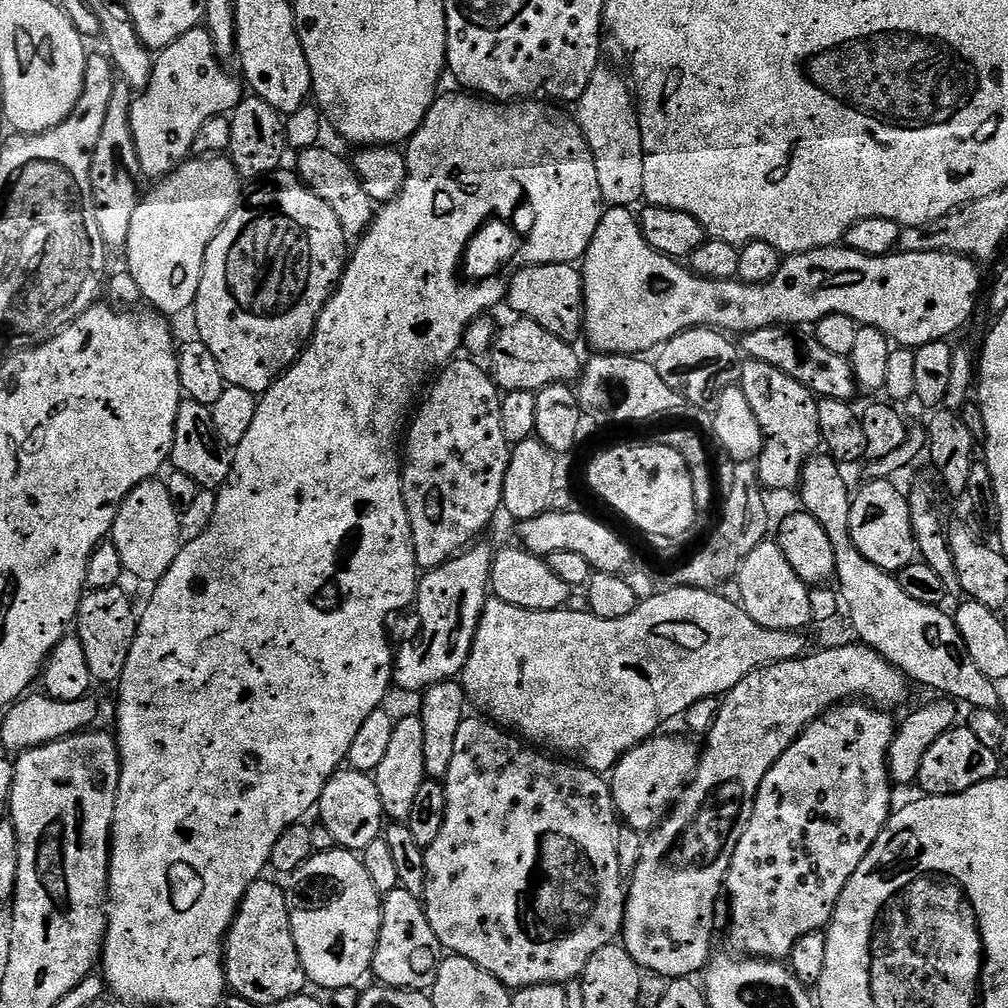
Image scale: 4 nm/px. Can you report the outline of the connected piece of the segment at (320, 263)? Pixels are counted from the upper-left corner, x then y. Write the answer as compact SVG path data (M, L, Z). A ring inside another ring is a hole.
M295 171L272 172L263 180L255 181L251 188L252 193L249 196L247 193L238 207L230 214L230 218L226 218L222 230L218 230L218 234L214 234L214 238L206 250L204 269L202 278L198 282L198 294L194 305L194 313L196 312L195 335L210 350L210 354L214 354L214 358L218 358L218 366L222 366L222 378L225 385L263 394L272 387L275 380L280 379L299 360L301 352L311 341L322 310L328 305L329 298L344 277L344 266L350 255L350 240L344 235L342 222L338 222L338 214L334 214L334 210L330 210L330 206L326 206L326 202L322 202L322 198L318 198L318 194L310 191Z

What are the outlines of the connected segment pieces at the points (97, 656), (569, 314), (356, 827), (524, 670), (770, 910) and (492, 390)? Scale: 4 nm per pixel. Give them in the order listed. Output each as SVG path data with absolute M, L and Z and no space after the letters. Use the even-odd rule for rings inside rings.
M123 587L94 588L80 603L74 625L75 635L80 637L82 648L86 650L86 664L90 666L93 681L115 685L122 670L126 670L126 658L130 658L130 646L134 646L138 608L123 592Z
M533 264L530 268L520 269L512 275L512 281L508 284L506 304L516 311L517 317L538 322L567 344L575 345L576 339L581 339L584 326L584 278L576 264Z
M341 770L335 772L326 782L326 790L322 790L322 798L318 805L319 823L330 830L337 846L345 852L362 854L370 842L381 839L386 827L386 817L382 810L382 798L378 798L378 786L375 779L367 772Z
M671 586L657 591L655 596L637 603L633 612L626 614L626 618L598 618L592 612L568 612L569 610L557 610L555 612L531 612L518 606L510 606L506 602L490 598L484 604L483 616L479 620L478 630L475 632L475 640L472 643L470 658L460 675L460 683L464 687L465 697L472 701L483 711L487 719L519 734L525 741L547 750L560 758L567 758L575 762L581 768L588 768L592 772L601 774L611 773L616 764L631 748L637 748L643 740L651 740L661 731L660 728L667 720L683 717L694 702L702 702L702 698L711 696L723 697L742 678L749 676L756 668L765 668L767 664L777 664L787 660L798 660L809 651L808 640L803 631L766 629L754 622L741 607L734 602L726 602L719 591L706 588L673 588Z
M868 702L838 704L835 708L822 713L809 728L804 729L804 733L785 750L782 758L778 758L778 762L770 766L766 778L762 778L762 786L756 795L752 814L748 817L745 830L740 835L740 841L734 850L734 858L730 862L726 881L726 904L728 900L728 912L732 915L732 940L741 948L739 949L741 953L751 954L762 960L784 962L794 950L794 942L798 942L798 938L806 938L806 934L824 932L831 924L832 915L838 906L838 898L842 890L846 890L846 882L854 878L854 870L862 866L862 858L870 854L870 846L878 842L878 834L882 834L882 830L888 825L888 817L894 811L894 803L892 804L894 781L888 774L888 748L896 736L898 724L895 719L892 721L892 716L891 711Z
M454 358L448 364L440 369L435 377L434 383L427 389L428 397L415 409L414 415L411 417L410 423L406 428L406 443L402 448L402 494L406 502L406 514L410 518L410 530L412 531L412 541L414 542L414 554L416 555L417 569L427 570L429 568L437 568L446 562L450 562L455 556L472 547L481 539L480 536L492 524L492 519L496 516L496 511L501 511L504 499L502 498L502 490L506 482L506 470L508 469L508 458L510 455L510 445L506 440L506 435L502 430L502 392L497 388L496 383L492 381L491 375L487 371L484 372L479 368L477 361L472 358L468 360L460 360Z

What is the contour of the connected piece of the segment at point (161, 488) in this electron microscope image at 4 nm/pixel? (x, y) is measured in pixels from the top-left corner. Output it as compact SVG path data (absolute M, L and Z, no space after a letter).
M160 478L142 482L124 499L112 527L110 543L118 546L118 555L122 557L122 566L129 577L155 582L174 566L174 558L178 558L182 547L180 515L174 510L174 501Z

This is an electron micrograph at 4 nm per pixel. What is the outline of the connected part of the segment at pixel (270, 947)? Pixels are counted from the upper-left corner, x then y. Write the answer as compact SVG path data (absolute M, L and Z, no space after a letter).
M261 878L254 881L250 890L246 890L224 941L224 975L228 978L229 989L235 995L250 998L250 1002L258 1002L262 1006L278 1006L286 998L301 995L307 989L304 987L309 987L310 981L298 958L298 946L294 946L288 898L281 885L279 888L278 885L271 884L268 878Z

